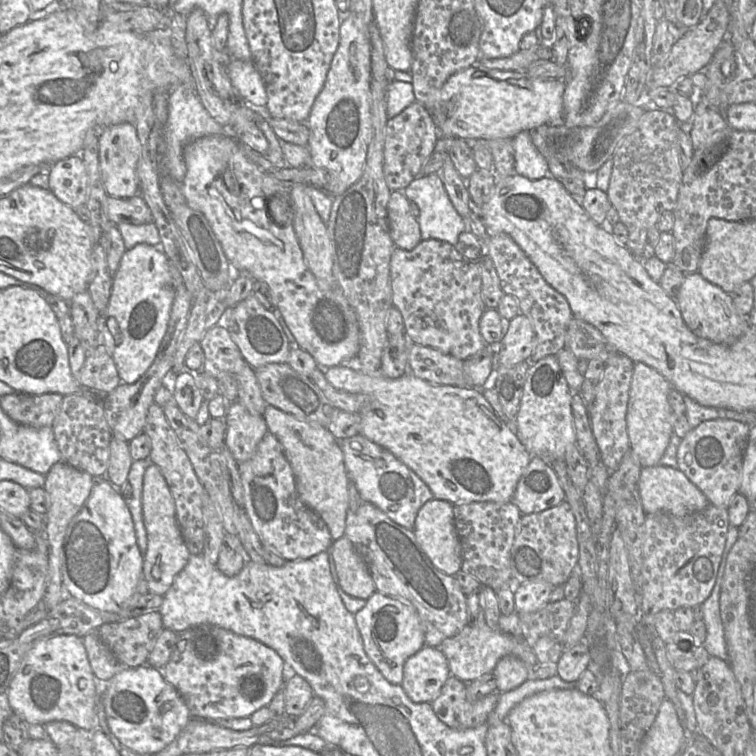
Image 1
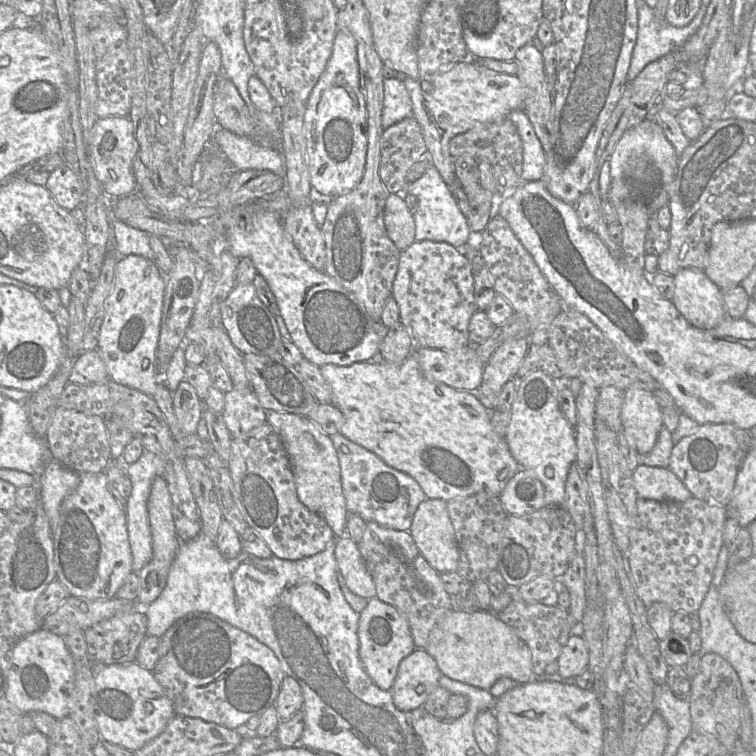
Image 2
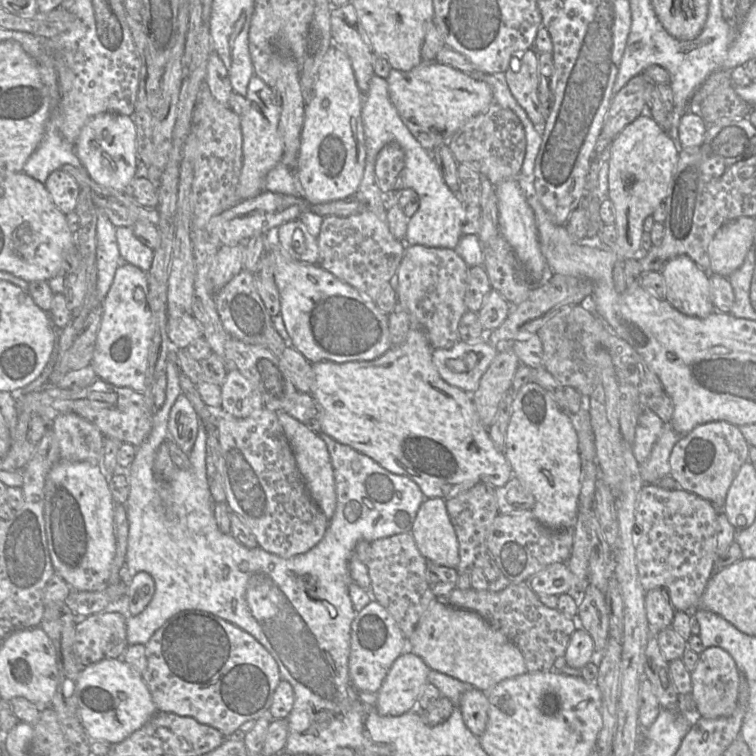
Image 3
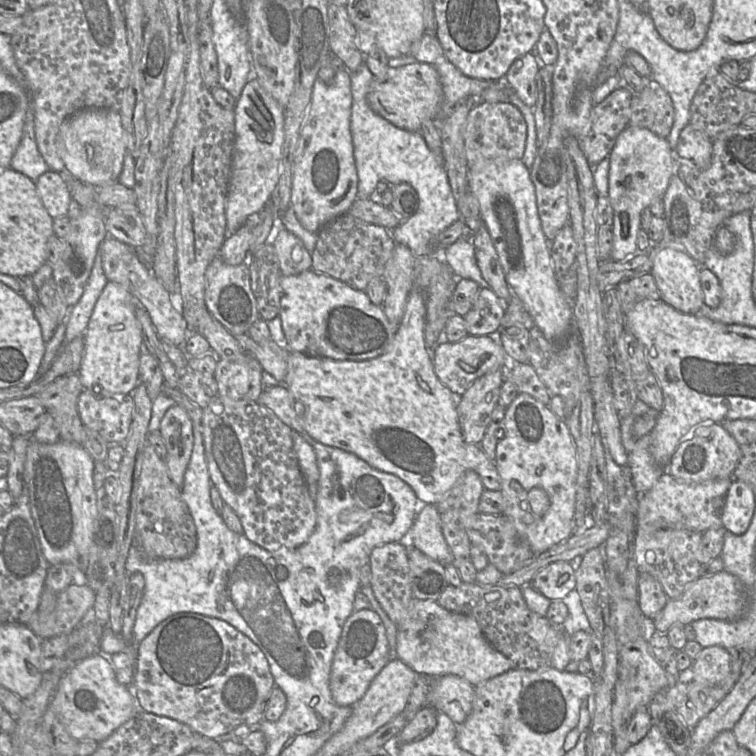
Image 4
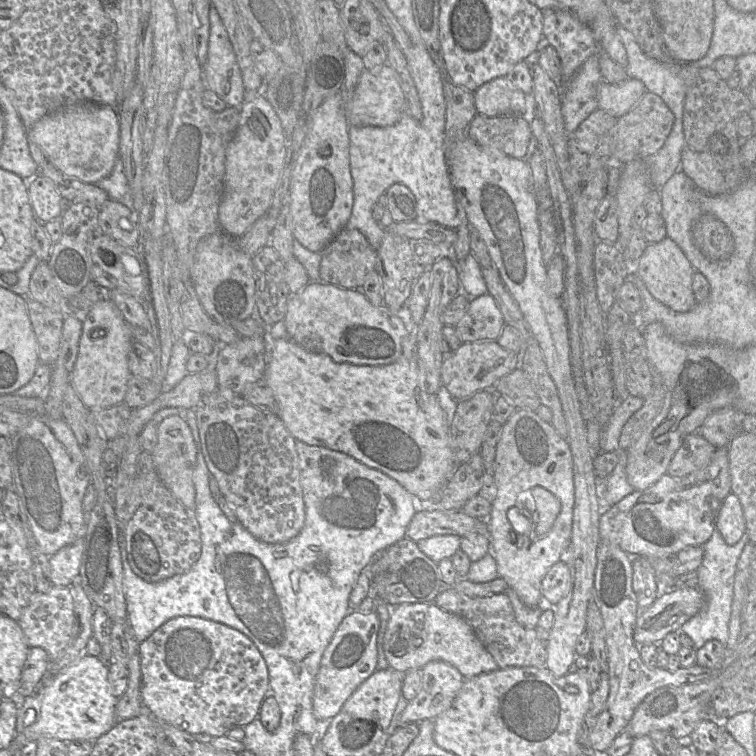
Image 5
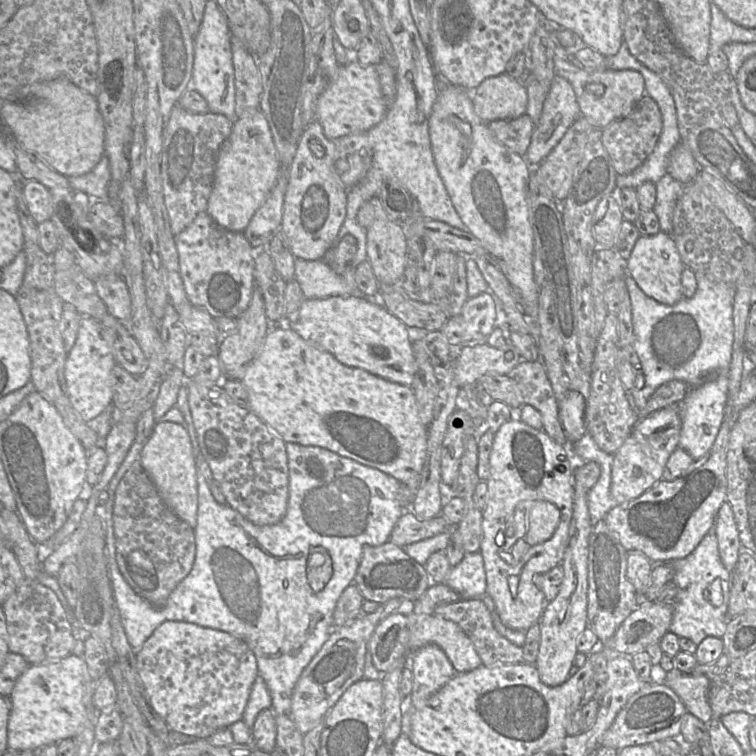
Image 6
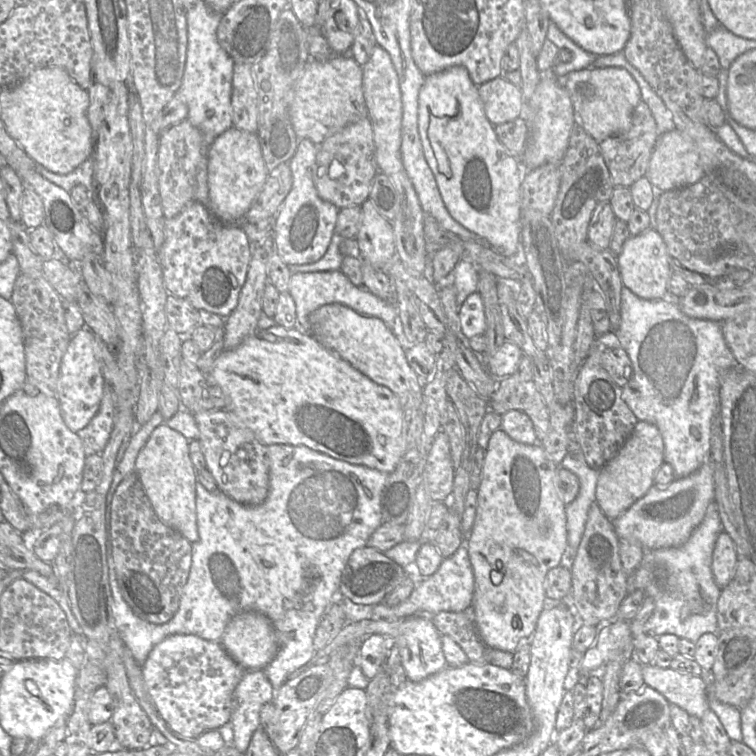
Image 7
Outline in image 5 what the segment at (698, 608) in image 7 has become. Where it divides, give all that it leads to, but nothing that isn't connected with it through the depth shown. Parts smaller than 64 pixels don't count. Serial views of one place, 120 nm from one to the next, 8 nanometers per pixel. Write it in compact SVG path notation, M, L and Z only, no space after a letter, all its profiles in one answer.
M715 530L711 538L703 545L703 561L696 572L698 575L698 587L703 591L706 603L695 616L680 628L681 633L687 634L693 640L696 650L709 640L718 640L724 645L728 641L736 567L748 542L748 535L745 532L736 544L728 545L719 531Z

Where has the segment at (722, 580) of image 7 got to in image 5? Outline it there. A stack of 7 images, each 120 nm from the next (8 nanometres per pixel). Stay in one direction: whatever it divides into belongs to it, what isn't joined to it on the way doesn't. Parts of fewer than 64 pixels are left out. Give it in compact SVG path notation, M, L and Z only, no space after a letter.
M734 493L725 498L716 519L719 531L728 545L736 544L746 532L746 522L742 505Z

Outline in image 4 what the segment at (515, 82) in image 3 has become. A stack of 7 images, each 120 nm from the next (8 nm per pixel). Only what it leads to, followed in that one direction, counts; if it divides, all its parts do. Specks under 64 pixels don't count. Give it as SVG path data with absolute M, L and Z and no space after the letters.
M529 52L516 59L505 75L505 84L524 104L531 108L536 105L538 99L538 71L538 62L533 53Z

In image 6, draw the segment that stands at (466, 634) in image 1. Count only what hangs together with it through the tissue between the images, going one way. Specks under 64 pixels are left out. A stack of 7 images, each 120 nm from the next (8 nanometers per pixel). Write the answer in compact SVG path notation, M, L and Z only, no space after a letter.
M394 612L380 623L373 632L369 642L368 651L372 657L374 667L386 673L393 669L396 662L404 656L412 655L427 644L436 644L447 655L456 673L466 673L482 665L482 661L470 638L456 623L446 620L436 614L404 615Z

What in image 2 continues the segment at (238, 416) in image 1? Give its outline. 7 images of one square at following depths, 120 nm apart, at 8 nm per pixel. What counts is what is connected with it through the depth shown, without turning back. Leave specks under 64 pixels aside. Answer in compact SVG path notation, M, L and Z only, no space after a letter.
M232 389L224 394L222 417L233 439L266 423L266 412L251 389Z

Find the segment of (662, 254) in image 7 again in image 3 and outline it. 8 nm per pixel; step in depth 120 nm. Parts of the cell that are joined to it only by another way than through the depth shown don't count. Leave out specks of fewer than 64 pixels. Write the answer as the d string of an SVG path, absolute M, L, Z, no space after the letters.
M686 255L669 260L661 270L665 280L665 299L678 311L687 316L705 318L714 312L710 297L710 272L699 267Z

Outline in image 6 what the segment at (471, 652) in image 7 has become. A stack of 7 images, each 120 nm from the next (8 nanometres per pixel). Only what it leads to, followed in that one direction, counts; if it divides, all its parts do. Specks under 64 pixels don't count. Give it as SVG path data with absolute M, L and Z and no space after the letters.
M482 599L459 600L435 609L434 614L461 627L472 641L483 666L524 663L523 649L503 637L493 625L492 613Z

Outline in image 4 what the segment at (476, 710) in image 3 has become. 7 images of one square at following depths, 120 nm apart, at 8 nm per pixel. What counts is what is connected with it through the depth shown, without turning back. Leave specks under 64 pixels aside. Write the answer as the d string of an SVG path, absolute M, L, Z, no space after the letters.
M456 675L436 676L429 683L426 705L443 712L455 723L461 724L471 714L475 687Z

